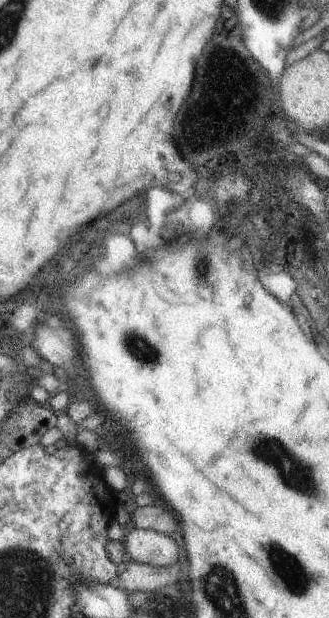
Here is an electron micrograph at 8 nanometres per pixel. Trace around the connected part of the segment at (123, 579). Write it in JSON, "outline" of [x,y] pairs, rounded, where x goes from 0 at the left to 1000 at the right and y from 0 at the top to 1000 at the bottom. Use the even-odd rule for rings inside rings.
{"outline":[[[389,908],[380,911],[380,921],[340,937],[337,945],[389,961],[416,955],[465,956],[538,940],[538,929],[514,930],[511,919],[474,919]]]}

